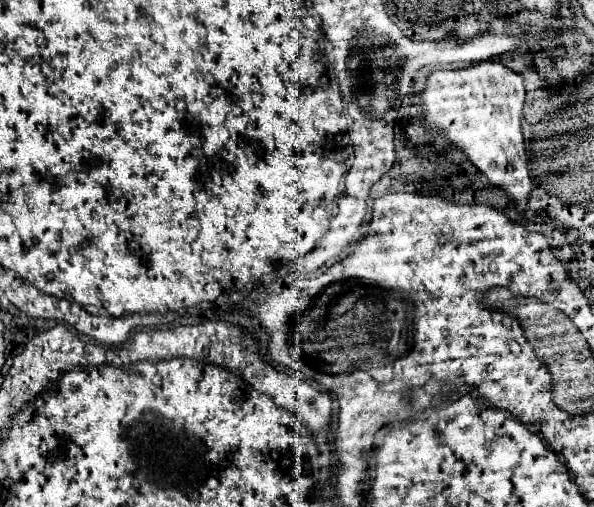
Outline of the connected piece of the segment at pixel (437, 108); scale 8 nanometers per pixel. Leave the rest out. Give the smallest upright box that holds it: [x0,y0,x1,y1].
[421,60,533,214]

